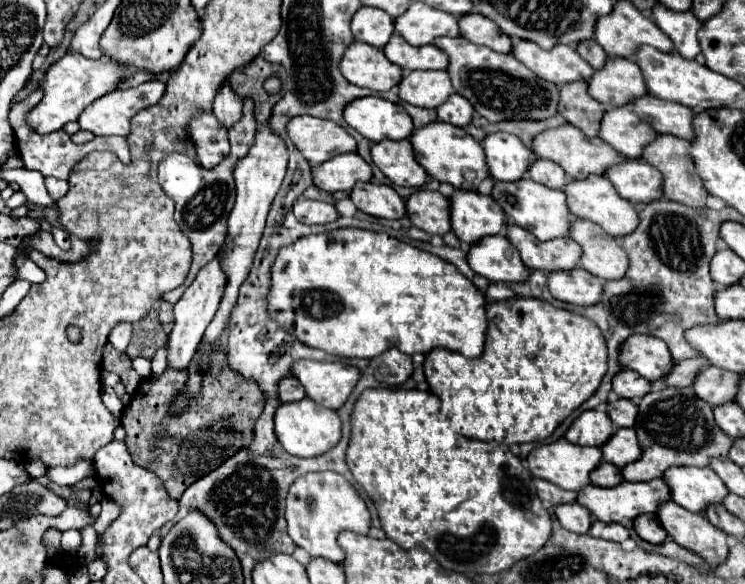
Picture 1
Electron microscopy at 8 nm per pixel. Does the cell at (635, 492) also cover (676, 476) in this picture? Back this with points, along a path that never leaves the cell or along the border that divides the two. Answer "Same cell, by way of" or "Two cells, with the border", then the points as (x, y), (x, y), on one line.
Two cells, with the border (664, 478), (664, 481), (667, 481), (667, 484), (670, 486), (672, 500)

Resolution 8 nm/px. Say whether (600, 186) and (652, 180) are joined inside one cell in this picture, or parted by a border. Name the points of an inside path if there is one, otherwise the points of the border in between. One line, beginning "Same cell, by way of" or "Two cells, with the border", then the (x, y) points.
Two cells, with the border (605, 176), (612, 182), (612, 185), (616, 187), (618, 193), (622, 197), (624, 197), (624, 199), (631, 201), (633, 204), (637, 206)

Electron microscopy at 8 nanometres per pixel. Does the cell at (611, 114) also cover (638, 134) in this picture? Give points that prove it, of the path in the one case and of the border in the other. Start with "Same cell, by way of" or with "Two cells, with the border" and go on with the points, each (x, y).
Same cell, by way of (624, 125)

